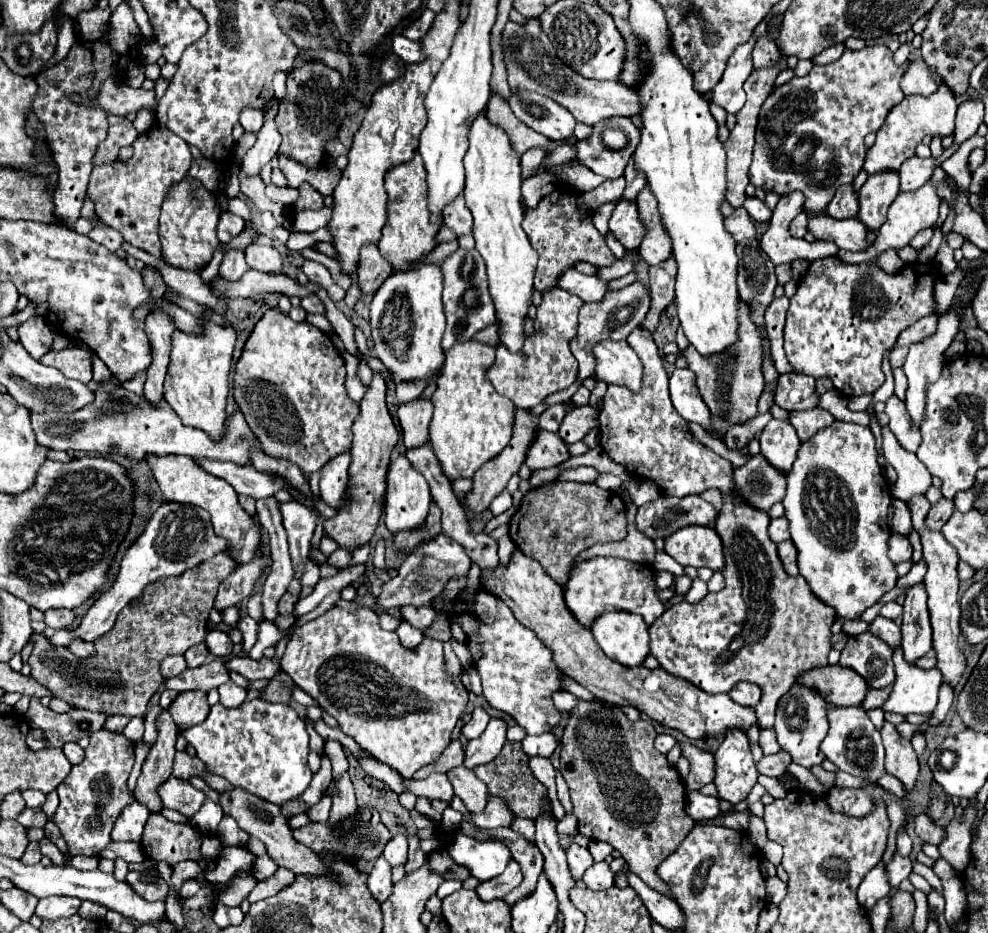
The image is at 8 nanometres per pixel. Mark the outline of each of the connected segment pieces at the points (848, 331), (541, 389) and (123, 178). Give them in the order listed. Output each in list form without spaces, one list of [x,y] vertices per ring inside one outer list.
[[[827,257],[827,259],[817,259],[809,265],[807,273],[799,279],[799,287],[797,287],[797,293],[791,297],[791,305],[789,305],[789,313],[787,313],[787,325],[785,325],[785,353],[787,353],[787,359],[789,363],[793,365],[793,369],[797,373],[803,373],[803,375],[811,375],[815,379],[821,379],[821,377],[827,377],[833,381],[833,387],[845,395],[845,397],[859,397],[859,395],[869,395],[869,393],[875,393],[883,381],[885,381],[885,375],[881,371],[881,361],[883,361],[883,353],[895,345],[899,333],[903,329],[907,329],[909,325],[913,325],[915,321],[919,321],[921,317],[925,315],[931,315],[935,313],[933,307],[935,307],[935,301],[933,301],[933,285],[939,277],[939,271],[935,269],[935,265],[907,265],[903,267],[899,273],[895,275],[889,275],[889,273],[883,273],[877,265],[873,263],[861,263],[861,265],[847,265],[843,263],[839,257]]]
[[[555,287],[553,291],[543,295],[543,303],[537,309],[537,321],[541,323],[541,331],[527,337],[525,345],[517,353],[505,351],[505,347],[497,347],[495,367],[489,369],[487,377],[495,391],[513,401],[515,407],[535,407],[545,397],[567,389],[577,379],[577,359],[569,351],[569,339],[577,333],[577,313],[581,309],[581,299],[571,295],[565,289]]]
[[[161,123],[141,135],[133,143],[133,149],[135,153],[127,163],[117,161],[105,167],[95,167],[89,179],[87,195],[95,203],[95,213],[105,225],[117,229],[133,247],[139,247],[153,257],[161,257],[157,219],[163,195],[167,195],[169,189],[187,175],[191,165],[191,151],[181,137],[173,135],[173,131]]]

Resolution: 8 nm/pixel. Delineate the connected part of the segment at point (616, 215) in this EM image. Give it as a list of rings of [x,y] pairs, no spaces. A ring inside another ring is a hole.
[[[627,199],[617,201],[617,205],[609,217],[609,231],[625,247],[625,251],[639,249],[647,231],[639,219],[635,201],[627,201]]]

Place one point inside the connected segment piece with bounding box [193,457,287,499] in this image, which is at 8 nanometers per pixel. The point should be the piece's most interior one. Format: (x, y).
(247, 480)

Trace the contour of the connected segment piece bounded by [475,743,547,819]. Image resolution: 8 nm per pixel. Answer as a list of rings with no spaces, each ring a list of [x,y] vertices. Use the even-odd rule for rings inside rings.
[[[505,743],[501,755],[497,755],[491,763],[475,767],[475,775],[489,787],[489,793],[495,797],[501,797],[503,803],[509,807],[509,811],[517,817],[529,817],[537,819],[543,811],[543,803],[547,797],[547,789],[543,783],[535,779],[535,775],[529,769],[529,757],[521,751],[519,743]]]

